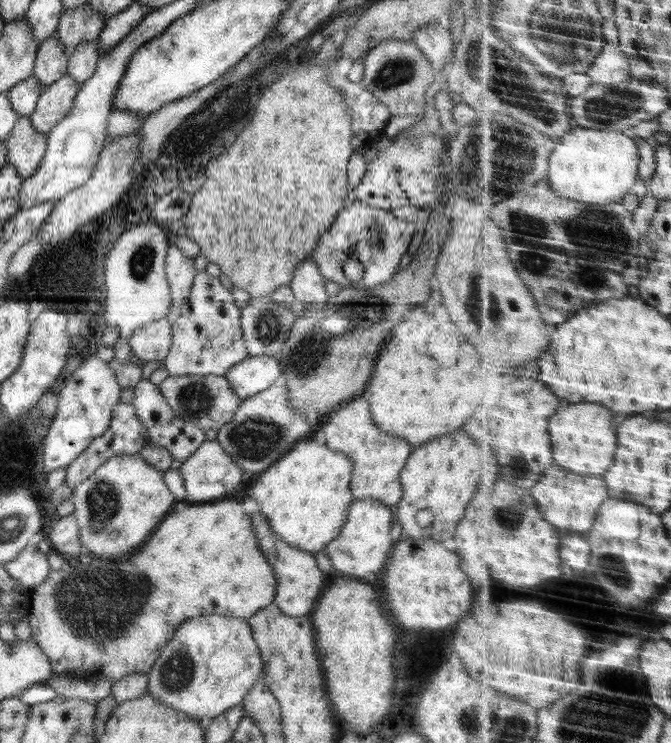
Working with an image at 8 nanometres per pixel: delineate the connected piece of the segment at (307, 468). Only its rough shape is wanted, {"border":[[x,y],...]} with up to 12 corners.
{"border":[[302,439],[255,475],[272,531],[316,553],[346,524],[354,461]]}

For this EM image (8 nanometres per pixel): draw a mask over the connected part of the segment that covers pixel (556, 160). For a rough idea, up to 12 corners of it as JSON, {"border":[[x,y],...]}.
{"border":[[578,128],[546,179],[563,198],[620,203],[641,176],[632,132]]}

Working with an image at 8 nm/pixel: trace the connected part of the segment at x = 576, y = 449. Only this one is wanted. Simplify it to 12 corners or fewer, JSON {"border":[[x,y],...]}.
{"border":[[602,404],[562,408],[550,422],[556,463],[606,475],[626,416]]}

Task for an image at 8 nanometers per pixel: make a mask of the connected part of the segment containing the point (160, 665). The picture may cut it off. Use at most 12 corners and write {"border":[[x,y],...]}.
{"border":[[243,618],[180,624],[147,691],[203,723],[265,665]]}

